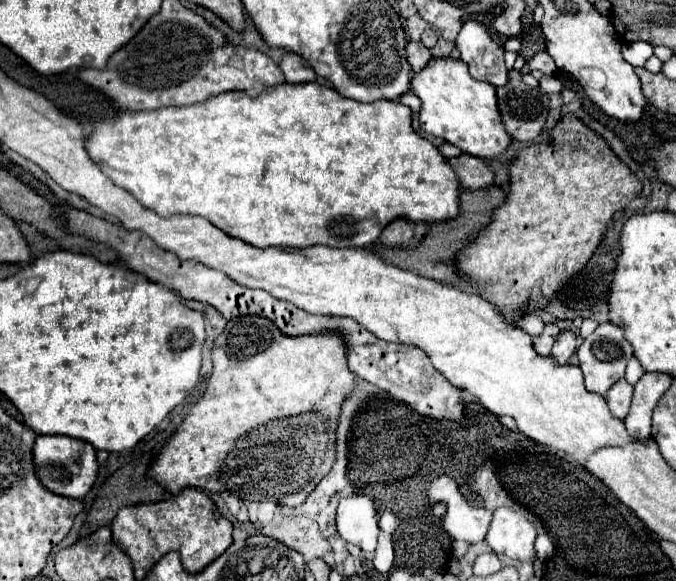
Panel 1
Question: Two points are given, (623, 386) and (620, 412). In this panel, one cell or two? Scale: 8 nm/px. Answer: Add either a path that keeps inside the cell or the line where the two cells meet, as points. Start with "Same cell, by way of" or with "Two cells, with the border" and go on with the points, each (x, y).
Same cell, by way of (623, 409)

